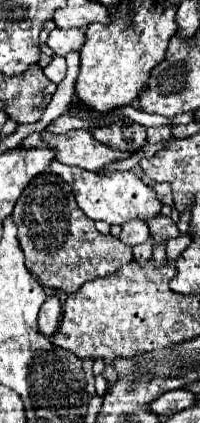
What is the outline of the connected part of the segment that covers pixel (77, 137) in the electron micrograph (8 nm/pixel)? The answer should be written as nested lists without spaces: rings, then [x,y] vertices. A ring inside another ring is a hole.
[[[73,129],[71,133],[33,133],[29,135],[21,147],[51,147],[57,149],[55,159],[65,165],[75,165],[87,171],[99,171],[111,163],[123,161],[127,157],[133,157],[135,153],[119,153],[117,149],[109,149],[107,145],[95,141],[89,131]]]

